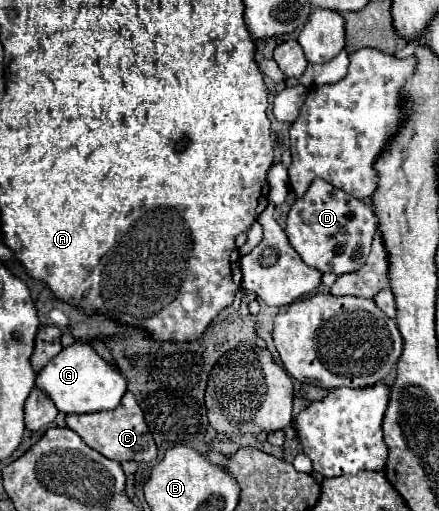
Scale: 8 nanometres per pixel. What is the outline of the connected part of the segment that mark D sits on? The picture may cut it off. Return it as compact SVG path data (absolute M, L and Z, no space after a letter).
M320 178L314 180L308 192L292 204L286 218L286 236L292 248L308 266L320 270L322 274L332 272L342 276L360 270L370 254L374 234L376 216L372 208Z

